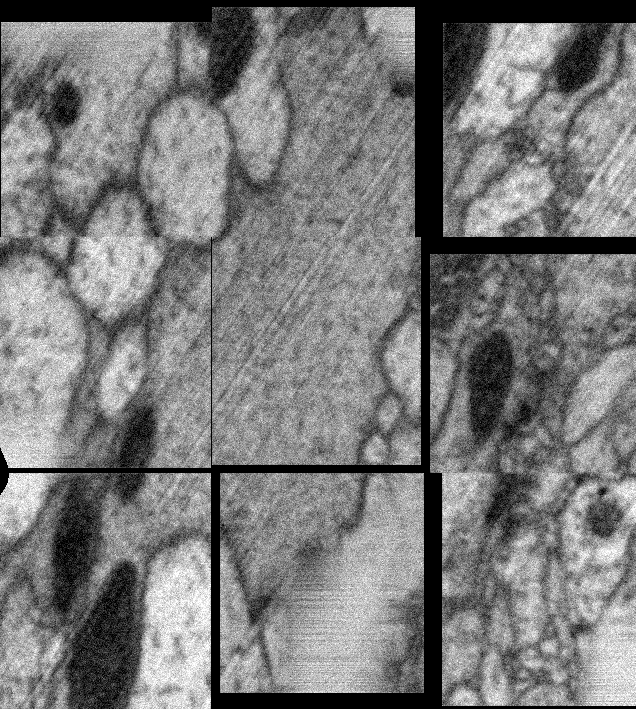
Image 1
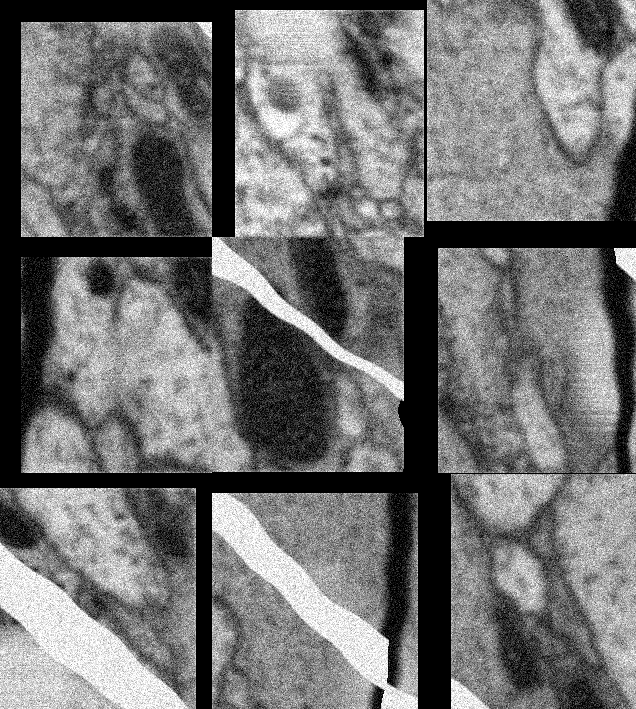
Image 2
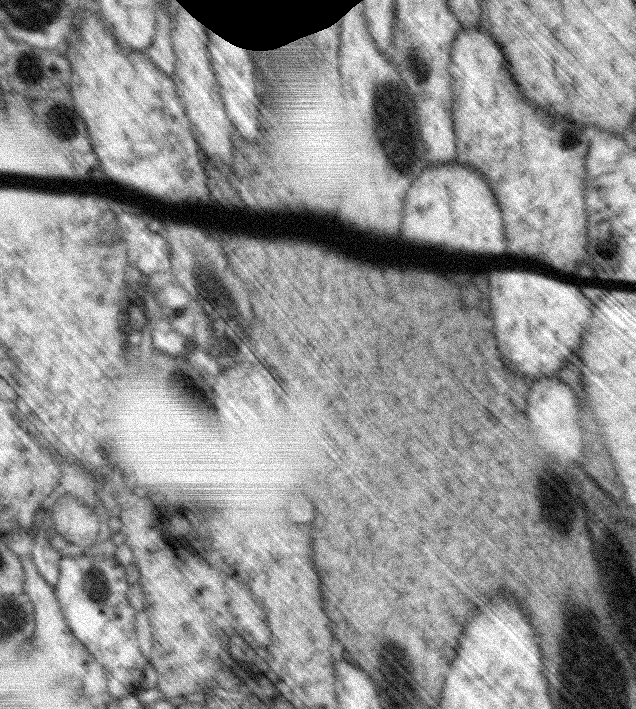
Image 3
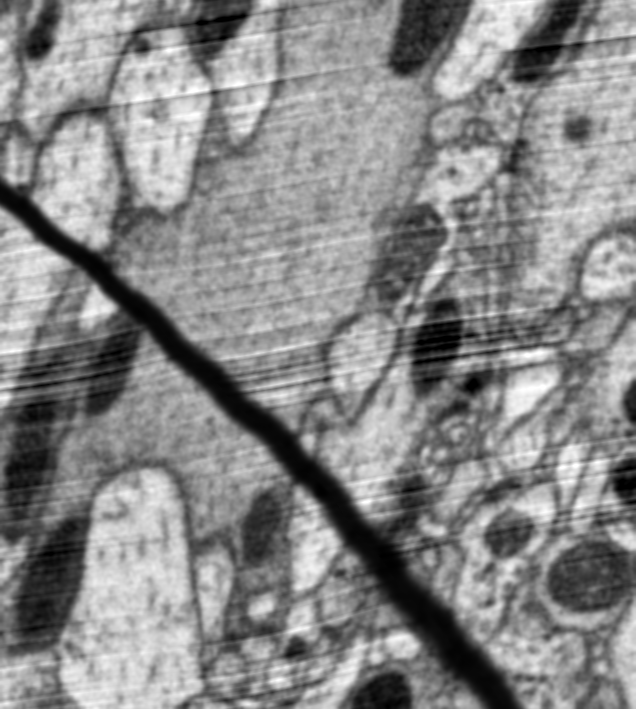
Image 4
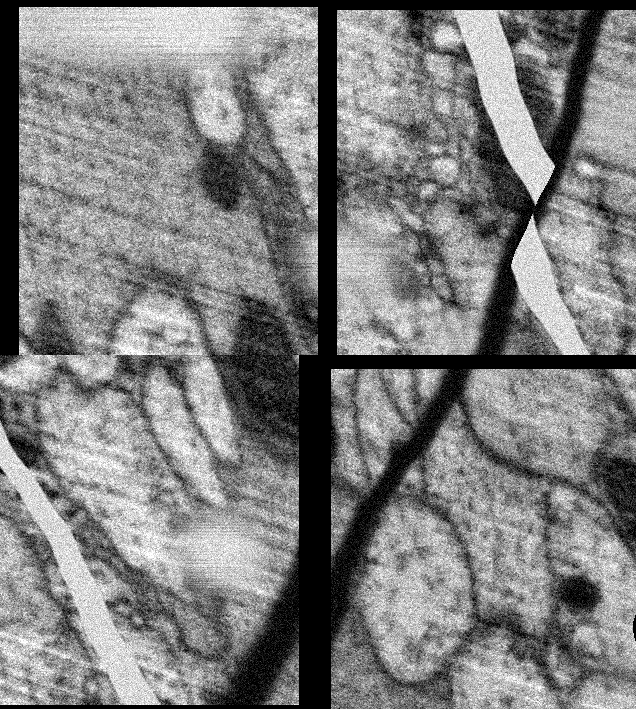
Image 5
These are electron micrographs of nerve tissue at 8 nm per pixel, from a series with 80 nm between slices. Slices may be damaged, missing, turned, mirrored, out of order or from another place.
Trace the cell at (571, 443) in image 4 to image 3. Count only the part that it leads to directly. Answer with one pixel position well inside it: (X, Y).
(48, 562)

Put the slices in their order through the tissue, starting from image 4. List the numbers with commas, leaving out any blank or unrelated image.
4, 1, 2, 3, 5

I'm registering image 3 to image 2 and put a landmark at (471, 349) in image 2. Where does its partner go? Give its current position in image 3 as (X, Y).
(274, 605)

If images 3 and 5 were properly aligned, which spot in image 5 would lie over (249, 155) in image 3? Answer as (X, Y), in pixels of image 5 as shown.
(229, 467)

